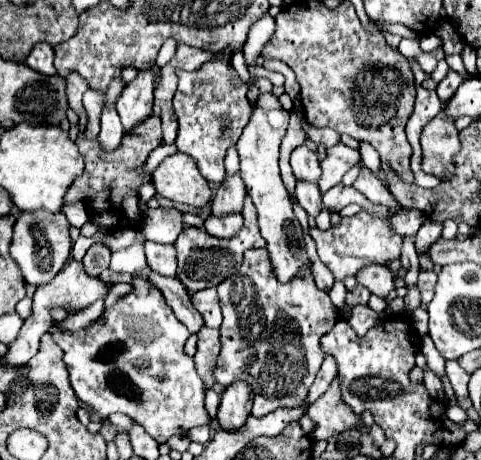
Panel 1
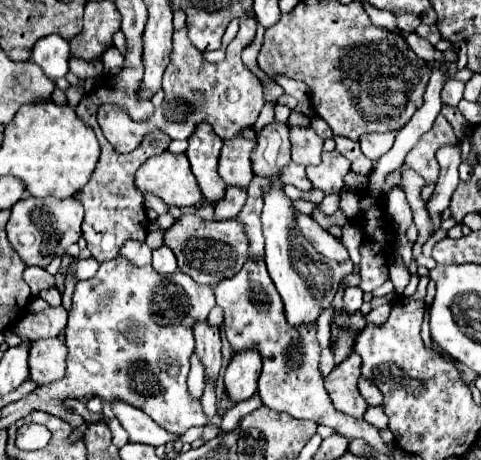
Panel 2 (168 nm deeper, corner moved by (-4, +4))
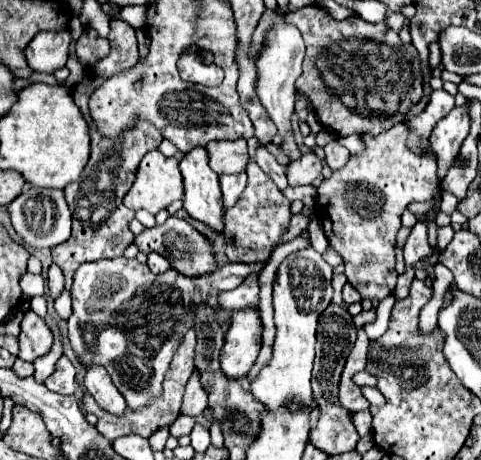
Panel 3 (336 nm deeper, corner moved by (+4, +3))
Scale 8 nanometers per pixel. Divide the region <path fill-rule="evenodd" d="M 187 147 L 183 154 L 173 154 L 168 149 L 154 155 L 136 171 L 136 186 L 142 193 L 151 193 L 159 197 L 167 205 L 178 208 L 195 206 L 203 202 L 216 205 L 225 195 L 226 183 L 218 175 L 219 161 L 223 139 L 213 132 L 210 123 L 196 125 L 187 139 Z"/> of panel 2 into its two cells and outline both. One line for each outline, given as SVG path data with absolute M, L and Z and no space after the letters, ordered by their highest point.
M210 123L196 125L187 139L185 154L192 167L192 173L200 186L205 202L216 205L225 195L226 183L218 175L219 161L223 139L213 132Z
M168 149L161 154L154 155L142 164L142 167L136 171L136 186L142 193L151 193L159 197L167 205L173 205L178 208L182 206L195 206L205 202L204 195L201 195L200 186L192 173L192 167L189 164L186 154L173 154Z

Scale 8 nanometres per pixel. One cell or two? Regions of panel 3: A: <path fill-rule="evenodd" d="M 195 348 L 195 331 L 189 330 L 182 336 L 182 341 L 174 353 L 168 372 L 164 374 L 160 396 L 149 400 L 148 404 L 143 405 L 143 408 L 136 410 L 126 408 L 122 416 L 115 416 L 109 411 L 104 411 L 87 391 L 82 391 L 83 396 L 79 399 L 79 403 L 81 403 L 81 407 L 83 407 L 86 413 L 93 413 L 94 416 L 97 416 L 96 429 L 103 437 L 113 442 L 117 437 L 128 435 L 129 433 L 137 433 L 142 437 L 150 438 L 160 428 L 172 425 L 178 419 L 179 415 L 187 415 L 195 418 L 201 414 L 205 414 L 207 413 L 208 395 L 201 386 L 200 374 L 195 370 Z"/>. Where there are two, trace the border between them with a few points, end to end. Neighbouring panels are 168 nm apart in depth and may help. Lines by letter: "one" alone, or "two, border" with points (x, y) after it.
A: two, border (195, 370), (188, 377), (184, 387), (179, 409), (181, 414)

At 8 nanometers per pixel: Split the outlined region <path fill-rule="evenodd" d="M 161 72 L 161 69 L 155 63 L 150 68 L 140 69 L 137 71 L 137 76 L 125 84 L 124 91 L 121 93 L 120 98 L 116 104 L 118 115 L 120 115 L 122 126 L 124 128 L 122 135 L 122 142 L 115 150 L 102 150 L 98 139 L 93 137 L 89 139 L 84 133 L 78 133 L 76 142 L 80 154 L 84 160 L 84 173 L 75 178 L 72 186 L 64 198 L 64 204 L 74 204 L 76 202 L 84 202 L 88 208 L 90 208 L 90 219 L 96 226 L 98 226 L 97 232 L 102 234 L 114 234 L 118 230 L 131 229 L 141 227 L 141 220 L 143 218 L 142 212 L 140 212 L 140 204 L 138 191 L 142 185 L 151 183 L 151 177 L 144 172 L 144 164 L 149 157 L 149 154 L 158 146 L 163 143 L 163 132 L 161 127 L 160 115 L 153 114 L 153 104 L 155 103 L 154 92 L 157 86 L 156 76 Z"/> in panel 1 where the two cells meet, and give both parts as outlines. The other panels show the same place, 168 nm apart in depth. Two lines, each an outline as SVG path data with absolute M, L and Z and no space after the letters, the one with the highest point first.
M155 63L150 68L138 70L136 78L125 84L124 91L116 104L124 129L134 128L141 121L146 120L148 115L153 114L156 76L159 72L161 69Z
M148 115L146 120L141 121L140 124L134 126L132 129L124 129L122 135L122 142L115 150L102 150L98 139L93 137L89 139L84 133L78 133L75 140L78 145L80 154L84 160L84 173L75 178L72 186L64 198L64 204L74 204L76 202L84 202L88 208L90 208L90 219L96 226L98 226L97 232L102 234L114 234L118 230L131 229L141 227L141 220L143 218L142 212L140 212L140 204L138 191L142 185L151 183L151 177L144 172L144 164L149 157L149 154L158 146L163 143L163 132L161 127L160 115Z

